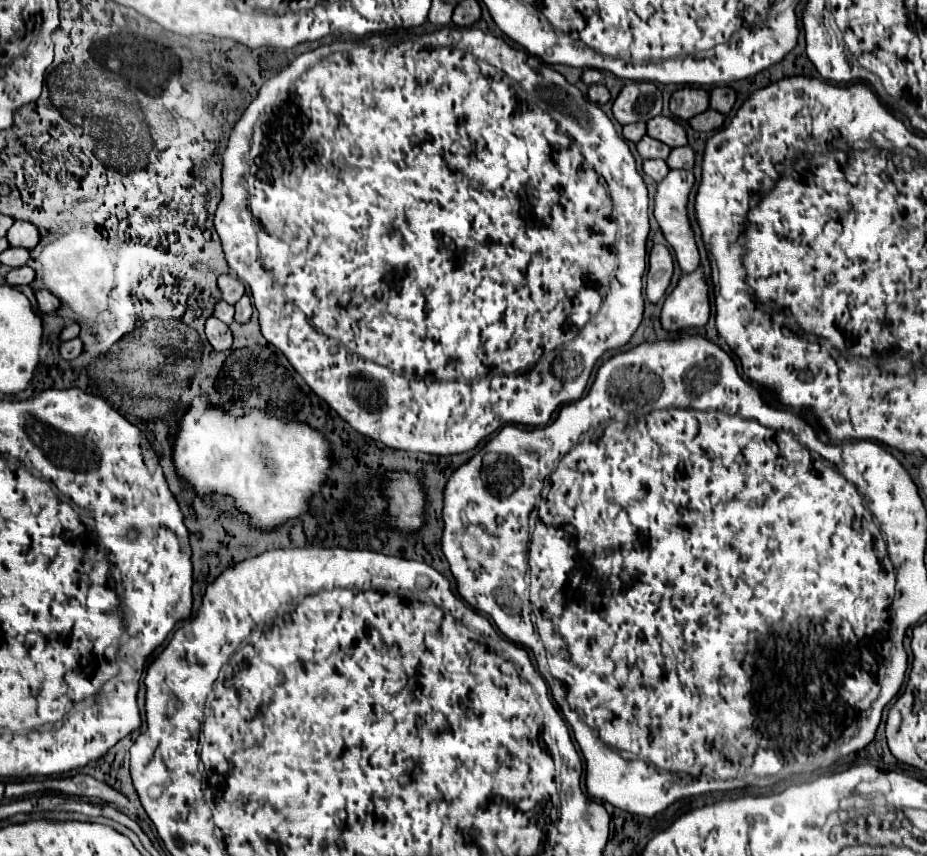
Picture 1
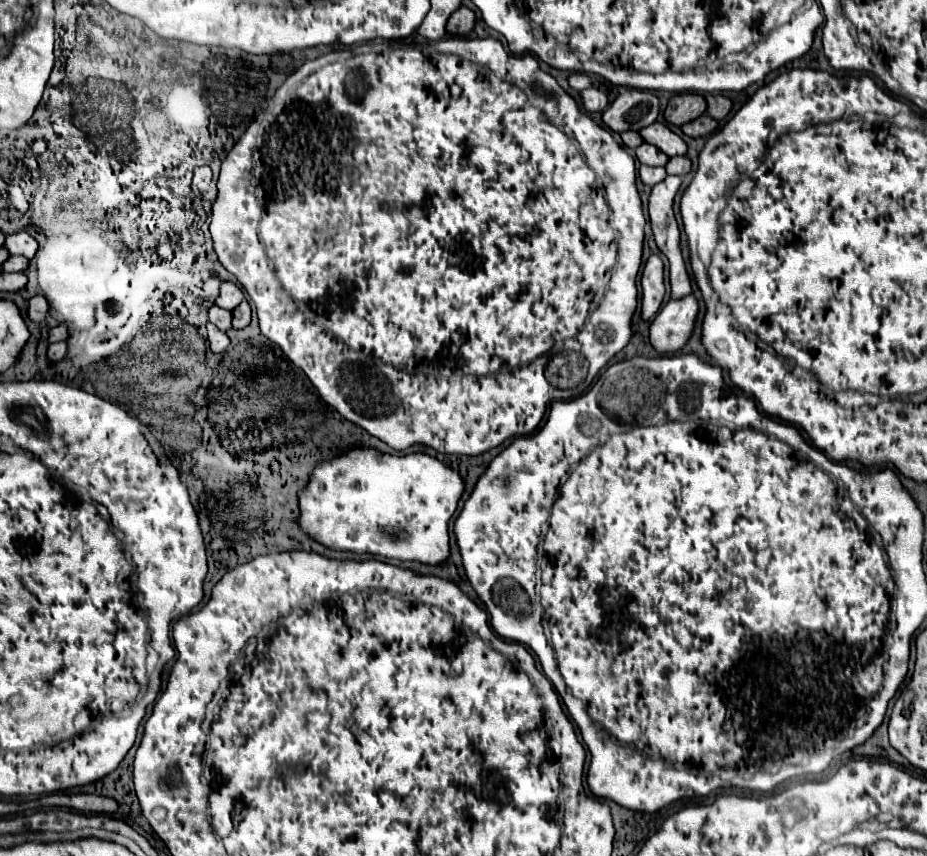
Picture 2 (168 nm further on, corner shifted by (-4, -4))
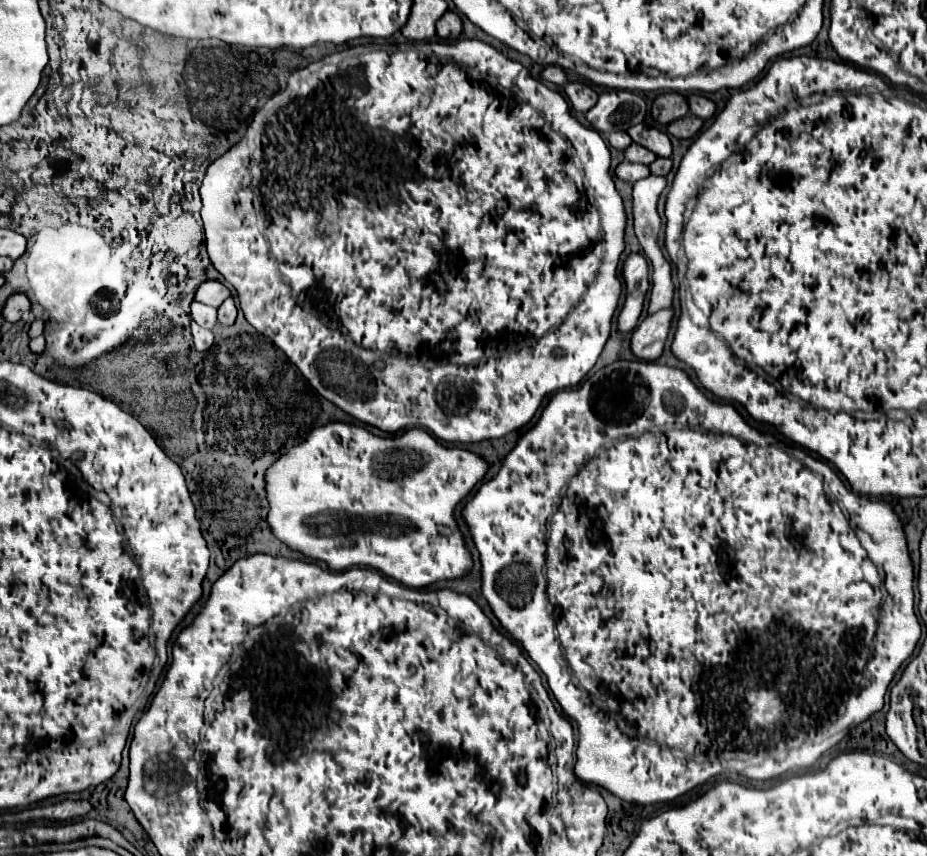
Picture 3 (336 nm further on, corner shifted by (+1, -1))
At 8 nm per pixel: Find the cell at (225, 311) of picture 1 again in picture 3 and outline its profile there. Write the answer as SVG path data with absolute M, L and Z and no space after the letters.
M191 302L191 312L189 312L191 320L195 320L199 326L203 328L213 328L217 324L217 310L199 302Z

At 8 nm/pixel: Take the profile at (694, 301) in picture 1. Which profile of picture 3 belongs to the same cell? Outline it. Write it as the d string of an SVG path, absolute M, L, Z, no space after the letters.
M659 310L651 316L647 316L635 330L631 336L631 352L633 356L653 362L661 356L667 334L669 334L669 326L671 326L671 316L673 310Z

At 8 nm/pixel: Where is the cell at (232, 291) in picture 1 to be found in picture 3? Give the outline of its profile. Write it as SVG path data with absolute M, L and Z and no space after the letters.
M205 280L199 284L197 292L195 292L195 300L201 302L201 304L207 304L207 306L213 306L213 308L219 308L221 302L225 298L229 298L229 290L221 284L221 282L215 282L215 280Z

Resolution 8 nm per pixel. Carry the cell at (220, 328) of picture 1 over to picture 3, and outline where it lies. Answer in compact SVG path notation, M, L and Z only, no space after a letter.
M191 322L189 328L191 328L191 336L193 336L195 350L197 352L207 352L213 346L213 332L197 326L197 322Z

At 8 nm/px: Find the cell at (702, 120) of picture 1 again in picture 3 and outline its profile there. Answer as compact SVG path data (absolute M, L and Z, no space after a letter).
M689 114L685 118L679 118L679 120L671 122L667 126L667 134L675 136L675 138L691 138L701 130L701 126L703 126L703 120L693 116L693 114Z

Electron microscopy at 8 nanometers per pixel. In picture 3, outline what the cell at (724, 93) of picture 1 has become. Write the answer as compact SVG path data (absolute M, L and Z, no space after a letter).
M691 94L687 96L687 102L689 102L689 110L691 114L707 120L715 114L715 104L711 100L707 100L705 96L699 96L699 94Z

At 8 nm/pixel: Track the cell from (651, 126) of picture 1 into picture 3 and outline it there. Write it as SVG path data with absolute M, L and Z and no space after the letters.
M637 124L637 126L631 126L627 130L627 134L631 136L633 142L645 146L653 154L671 156L671 140L665 132L661 132L657 128L651 128L651 126L645 126L645 124Z

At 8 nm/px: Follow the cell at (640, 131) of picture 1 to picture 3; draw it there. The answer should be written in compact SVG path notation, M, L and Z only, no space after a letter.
M613 132L613 134L607 136L607 140L609 140L609 144L611 144L613 148L617 148L617 150L625 150L625 148L631 144L631 138L629 138L627 132Z

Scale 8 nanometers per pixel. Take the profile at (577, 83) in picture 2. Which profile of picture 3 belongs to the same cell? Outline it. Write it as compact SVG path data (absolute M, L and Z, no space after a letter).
M545 66L543 72L541 72L541 78L549 80L549 82L553 82L557 86L565 84L565 72L561 68L557 68L557 66Z

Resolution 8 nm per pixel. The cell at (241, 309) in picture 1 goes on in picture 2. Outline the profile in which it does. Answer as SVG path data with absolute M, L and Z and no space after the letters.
M242 301L242 303L232 311L232 315L234 315L234 319L232 319L234 329L244 329L244 327L248 327L248 325L250 325L250 315L252 315L248 301Z

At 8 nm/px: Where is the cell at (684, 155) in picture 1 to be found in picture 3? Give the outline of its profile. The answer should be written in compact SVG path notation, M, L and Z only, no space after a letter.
M657 158L651 166L649 166L651 174L655 176L667 176L667 172L671 170L671 158Z

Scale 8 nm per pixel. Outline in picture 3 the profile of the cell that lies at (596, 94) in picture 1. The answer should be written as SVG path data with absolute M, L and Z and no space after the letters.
M581 82L567 84L567 86L565 86L565 94L567 94L573 110L577 110L577 112L589 110L589 108L597 102L597 98L599 98L597 92L595 92L591 86L581 84Z

